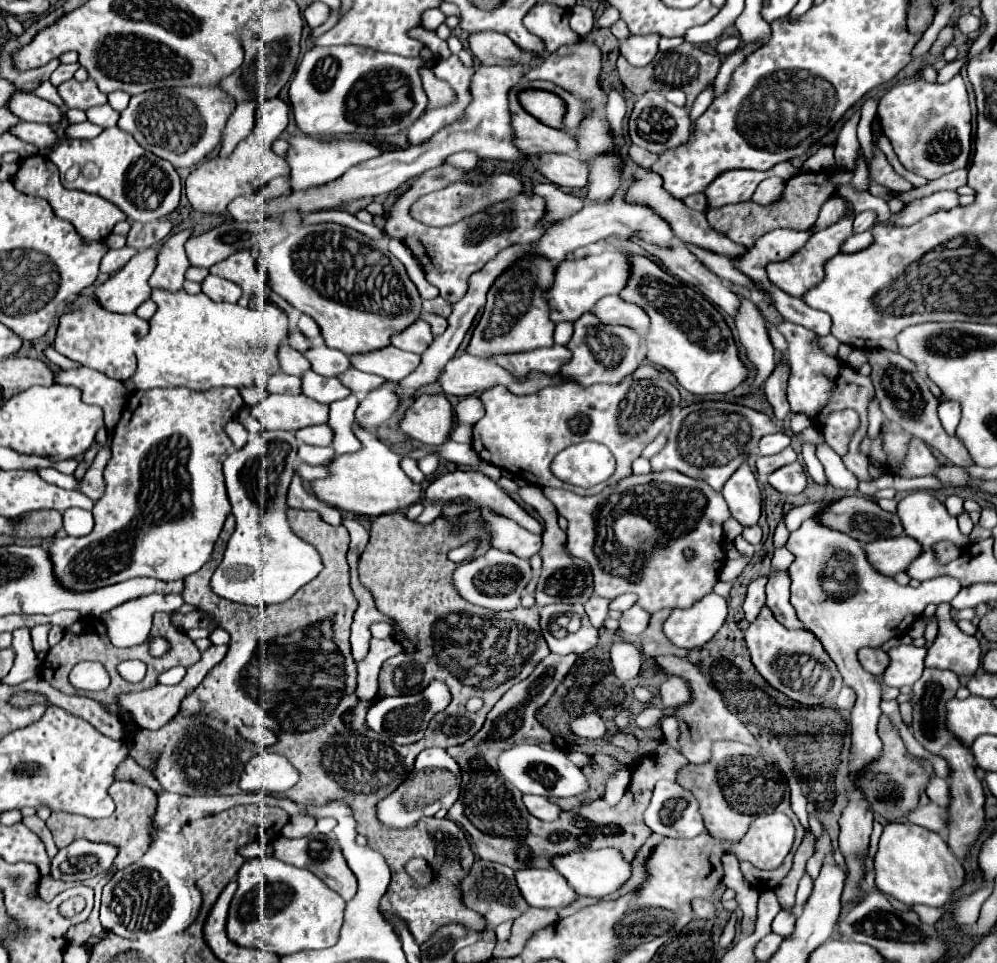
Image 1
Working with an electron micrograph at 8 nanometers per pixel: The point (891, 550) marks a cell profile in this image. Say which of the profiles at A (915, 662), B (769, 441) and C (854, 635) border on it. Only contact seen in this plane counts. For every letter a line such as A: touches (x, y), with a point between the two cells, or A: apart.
A: apart
B: apart
C: touches (873, 566)

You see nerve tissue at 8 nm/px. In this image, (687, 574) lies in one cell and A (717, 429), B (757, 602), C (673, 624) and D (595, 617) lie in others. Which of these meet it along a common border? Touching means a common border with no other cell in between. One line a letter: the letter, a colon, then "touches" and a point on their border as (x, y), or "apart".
A: touches (689, 476)
B: apart
C: touches (691, 604)
D: touches (602, 596)

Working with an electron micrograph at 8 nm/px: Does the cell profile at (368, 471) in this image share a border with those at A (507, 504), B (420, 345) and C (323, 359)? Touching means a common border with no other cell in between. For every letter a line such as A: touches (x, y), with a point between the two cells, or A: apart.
A: touches (424, 495)
B: apart
C: apart

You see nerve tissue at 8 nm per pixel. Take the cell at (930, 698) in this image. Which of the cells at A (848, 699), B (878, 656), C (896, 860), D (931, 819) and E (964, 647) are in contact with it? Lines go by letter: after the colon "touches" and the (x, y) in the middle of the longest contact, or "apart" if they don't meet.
A: apart
B: apart
C: touches (951, 850)
D: touches (947, 820)
E: touches (946, 669)

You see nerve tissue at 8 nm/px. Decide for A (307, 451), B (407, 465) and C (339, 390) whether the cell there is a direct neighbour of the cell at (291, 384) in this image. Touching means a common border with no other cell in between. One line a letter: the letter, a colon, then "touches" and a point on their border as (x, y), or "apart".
A: apart
B: apart
C: touches (300, 386)

